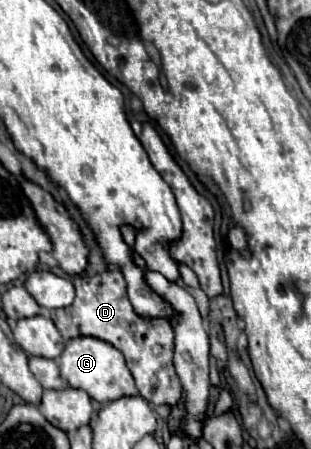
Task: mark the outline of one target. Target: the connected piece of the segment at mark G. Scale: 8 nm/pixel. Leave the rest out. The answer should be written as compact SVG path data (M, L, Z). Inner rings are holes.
M82 336L82 338L70 340L66 344L62 356L58 358L58 364L60 364L62 378L68 382L68 386L86 390L88 396L100 404L114 402L122 396L136 396L138 394L134 378L126 366L122 352L118 352L112 344L102 342L98 338Z

